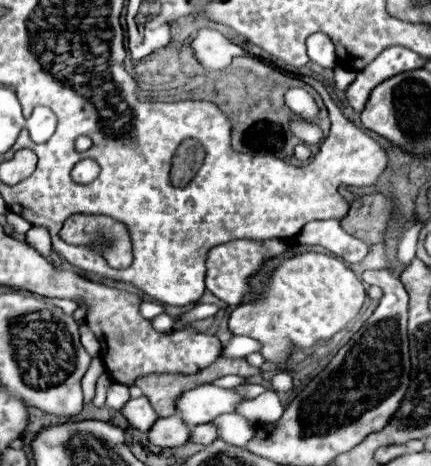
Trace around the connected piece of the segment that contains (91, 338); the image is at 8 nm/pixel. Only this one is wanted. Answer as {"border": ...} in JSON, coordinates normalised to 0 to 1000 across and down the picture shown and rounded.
{"border":[[[186,693],[186,732],[190,732],[195,749],[209,758],[209,766],[227,766],[232,762],[232,736],[227,736],[223,719],[204,706],[200,693]]]}

